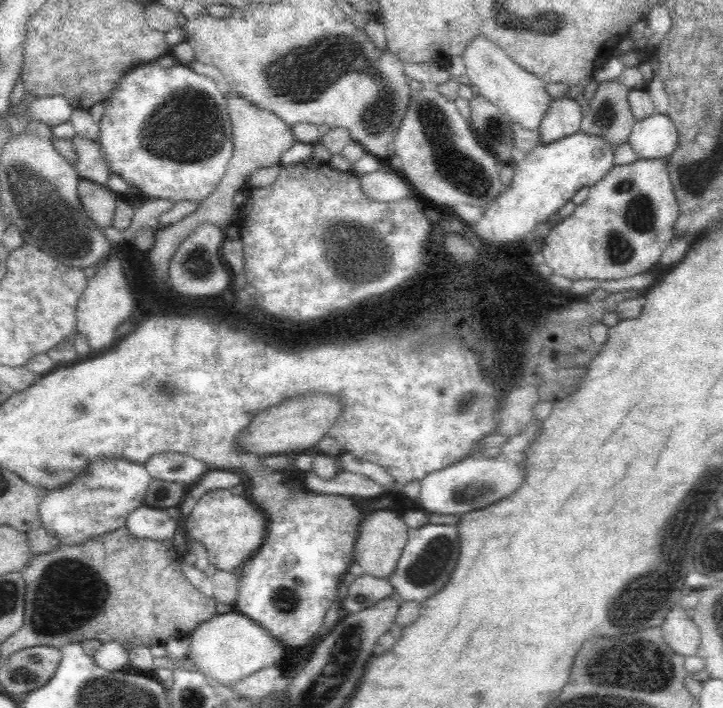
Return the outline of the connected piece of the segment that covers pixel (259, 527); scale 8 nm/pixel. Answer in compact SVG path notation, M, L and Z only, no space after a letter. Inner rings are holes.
M214 489L204 493L195 502L183 522L186 524L189 542L196 540L208 550L210 565L238 576L244 563L252 559L262 546L268 519L252 500L232 494L229 489Z

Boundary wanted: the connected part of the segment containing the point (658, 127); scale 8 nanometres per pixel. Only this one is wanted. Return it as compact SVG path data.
M654 113L636 121L628 141L640 159L668 159L678 144L677 128L667 114Z

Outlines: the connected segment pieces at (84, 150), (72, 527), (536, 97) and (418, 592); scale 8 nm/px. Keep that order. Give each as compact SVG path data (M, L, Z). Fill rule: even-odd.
M76 133L71 138L77 162L73 166L81 179L89 180L99 185L107 186L111 170L105 163L105 158L99 141L88 140Z
M125 458L97 461L87 472L70 480L70 484L46 493L38 509L41 526L59 540L60 546L77 545L92 537L116 531L126 524L128 514L144 504L144 495L151 480L145 464Z
M482 33L476 35L462 54L470 84L478 86L479 94L504 111L511 122L518 122L526 130L538 131L540 121L554 98L544 90L548 80L536 77L518 66L495 42Z
M428 523L420 528L411 528L400 559L388 578L400 600L414 600L422 604L438 592L450 578L460 558L460 541L457 525Z

